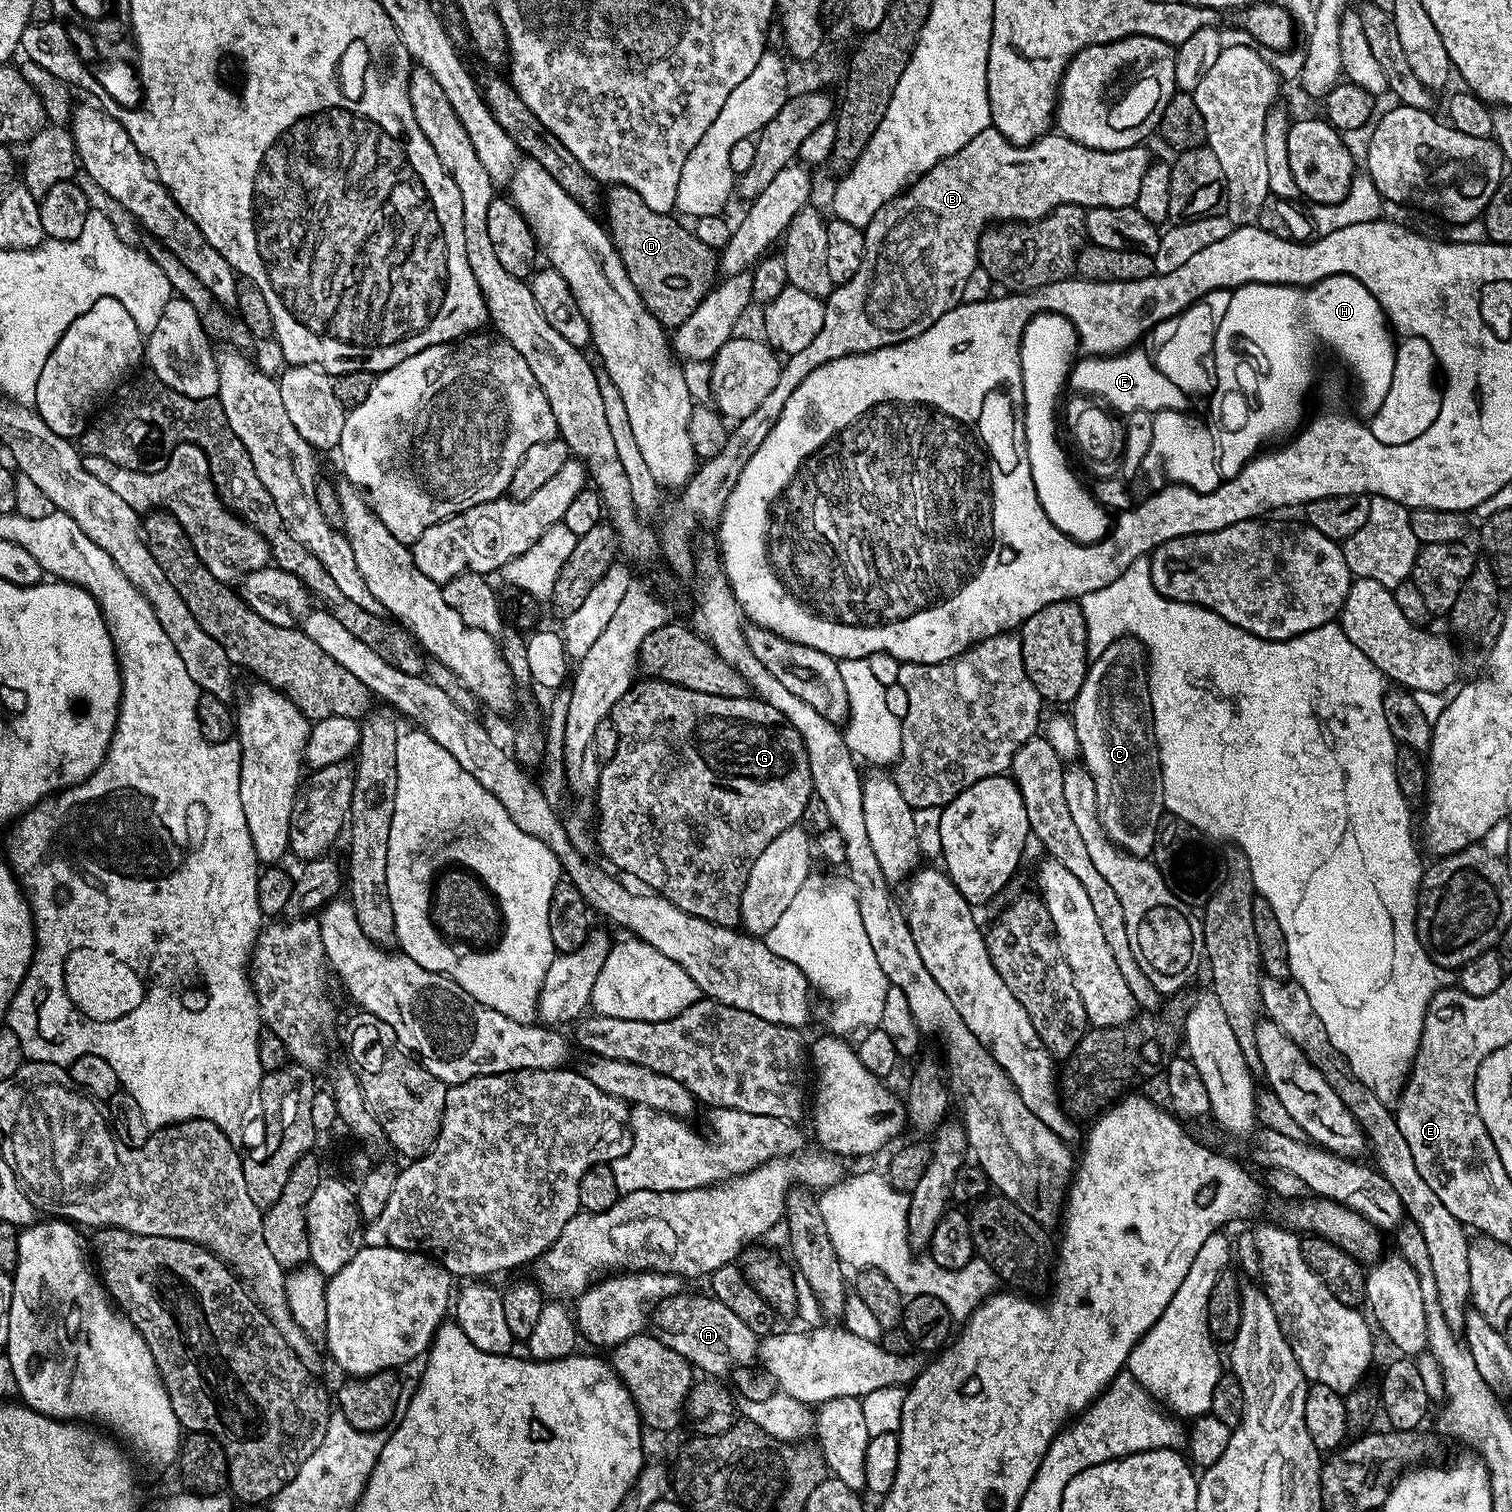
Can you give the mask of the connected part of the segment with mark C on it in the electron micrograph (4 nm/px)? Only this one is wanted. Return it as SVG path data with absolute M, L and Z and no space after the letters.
M1135 636L1118 638L1110 642L1110 646L1106 646L1102 654L1089 663L1082 690L1070 705L1070 715L1078 734L1079 755L1084 756L1083 767L1092 775L1092 781L1098 790L1098 818L1104 827L1104 833L1112 843L1127 850L1131 856L1151 857L1152 847L1156 844L1156 830L1165 806L1160 751L1156 745L1152 703L1148 693L1148 665L1140 640Z

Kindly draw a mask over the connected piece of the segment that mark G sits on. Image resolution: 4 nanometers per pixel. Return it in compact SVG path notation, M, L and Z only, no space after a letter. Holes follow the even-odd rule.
M655 678L633 683L610 719L618 730L618 750L614 758L603 761L594 797L600 815L600 825L594 828L598 852L600 848L614 867L641 880L645 889L666 897L686 914L736 928L750 866L782 830L799 825L802 810L814 795L802 734L762 699L702 694ZM620 820L636 836L620 840Z

